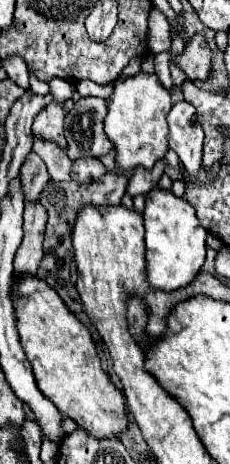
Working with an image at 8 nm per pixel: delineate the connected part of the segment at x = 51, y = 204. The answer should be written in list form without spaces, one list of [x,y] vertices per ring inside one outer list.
[[[105,173],[101,175],[97,181],[93,183],[75,183],[75,181],[67,181],[67,183],[55,183],[49,181],[45,191],[41,193],[41,205],[47,209],[49,213],[49,221],[47,221],[47,231],[45,231],[45,243],[43,243],[43,261],[39,265],[37,277],[45,279],[63,299],[63,303],[73,311],[73,313],[81,313],[83,311],[83,303],[79,301],[79,295],[69,279],[69,265],[73,261],[73,245],[71,245],[71,229],[73,229],[73,219],[77,217],[77,211],[81,209],[81,205],[119,205],[121,197],[125,195],[127,189],[127,177],[117,175],[117,173]]]

